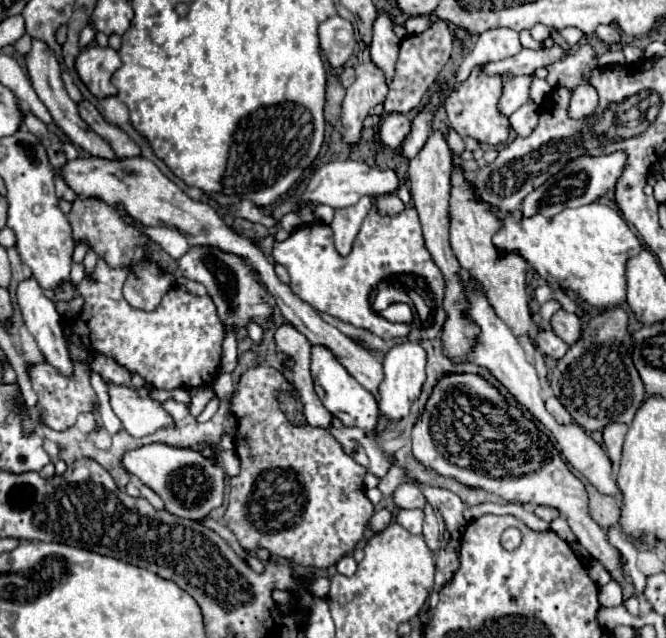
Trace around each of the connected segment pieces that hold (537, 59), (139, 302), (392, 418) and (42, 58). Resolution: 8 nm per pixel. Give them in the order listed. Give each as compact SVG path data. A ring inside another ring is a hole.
M554 43L550 47L542 47L542 49L522 49L518 55L498 61L498 63L488 63L484 67L484 71L488 75L494 73L512 73L512 75L532 75L538 67L548 67L550 63L556 63L558 59L562 59L566 53L564 49Z
M140 263L124 283L124 299L142 311L154 311L166 291L174 285L174 275L160 271L158 265Z
M400 343L386 353L382 367L384 379L378 389L378 413L388 423L396 423L408 415L412 401L420 395L420 389L426 381L426 353L418 343Z
M34 39L34 41L32 41L32 51L30 51L24 59L26 59L30 83L32 83L34 91L36 91L36 95L38 95L40 101L48 107L54 123L70 137L70 141L72 141L76 147L80 147L80 149L84 149L86 153L90 153L90 155L114 159L112 147L110 147L100 135L96 135L94 131L90 131L90 127L82 121L82 117L80 117L80 113L78 113L78 109L76 109L76 103L68 97L68 93L66 93L66 89L64 89L64 83L62 83L62 79L60 79L60 65L58 65L58 61L56 61L56 57L54 57L54 51L50 51L50 49L46 47L46 43Z

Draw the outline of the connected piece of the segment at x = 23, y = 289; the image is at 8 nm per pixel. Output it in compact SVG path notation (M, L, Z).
M34 277L22 281L18 285L18 305L20 305L20 311L22 311L22 317L24 317L24 323L28 327L28 331L32 333L34 341L38 343L44 359L58 369L58 373L70 377L74 373L74 363L68 355L68 349L66 349L66 339L64 339L64 325L62 325L62 319L58 315L58 311L54 309L54 303L42 293L42 287L38 285L38 281Z

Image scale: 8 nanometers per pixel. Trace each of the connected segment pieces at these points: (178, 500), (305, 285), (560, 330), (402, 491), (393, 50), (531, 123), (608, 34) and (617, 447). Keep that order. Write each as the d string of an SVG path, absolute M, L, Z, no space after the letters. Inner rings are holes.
M152 443L128 451L122 459L122 465L126 465L126 471L136 475L146 487L158 493L166 503L166 511L172 515L178 515L182 519L202 519L208 517L210 509L222 505L224 469L220 457L216 457L216 461L210 461L192 449Z
M372 199L372 201L374 201L374 207L368 213L368 217L364 219L362 229L354 241L352 253L348 257L342 257L334 249L332 229L322 223L312 223L312 225L300 227L298 231L290 233L288 239L274 241L272 257L276 263L286 267L286 271L290 275L290 289L304 303L312 305L314 309L318 309L322 313L334 315L346 323L368 329L382 339L408 337L412 331L412 325L392 323L392 321L384 319L380 313L376 313L370 305L372 289L378 285L378 281L388 279L392 275L416 275L424 281L424 291L428 291L426 303L430 305L428 319L424 321L424 339L434 339L436 335L440 337L442 325L446 321L446 311L442 307L446 285L444 285L442 271L436 267L436 263L432 261L430 253L424 247L418 213L414 207L406 207L396 217L384 217L376 211L376 199ZM438 317L440 317L440 321L438 321ZM430 327L440 327L440 333L430 333L430 331L438 331L438 329L430 329Z
M560 309L552 315L552 331L562 341L566 341L568 345L572 345L582 335L582 319L576 317L574 313L566 313L566 311Z
M404 483L394 491L394 503L400 509L422 509L428 501L426 501L426 497L418 485Z
M384 11L378 13L378 17L374 21L374 39L368 49L370 49L372 63L378 69L382 69L388 85L390 85L390 79L394 77L398 47L400 47L400 39L392 31L392 21L390 21L388 13L384 13Z
M532 101L522 105L518 111L510 115L510 125L518 137L530 135L530 131L534 131L534 127L538 125L538 105Z
M598 25L596 27L596 35L606 41L606 43L616 43L620 39L620 33L618 33L618 27L614 25Z
M610 423L610 425L606 425L606 427L604 427L604 431L602 431L604 447L606 447L606 453L610 455L610 459L612 459L612 465L614 465L614 467L620 463L622 443L624 443L626 431L628 431L628 425L624 425L624 423Z

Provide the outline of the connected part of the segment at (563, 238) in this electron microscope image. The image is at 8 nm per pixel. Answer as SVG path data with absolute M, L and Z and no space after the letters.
M590 203L576 209L564 209L552 221L542 215L534 215L530 219L520 221L504 221L502 229L494 235L494 245L500 251L518 251L550 285L560 285L562 289L574 291L580 299L584 299L590 307L606 309L620 307L626 301L626 261L638 255L644 249L644 243L638 235L626 225L622 215L616 209L610 209L602 203Z

